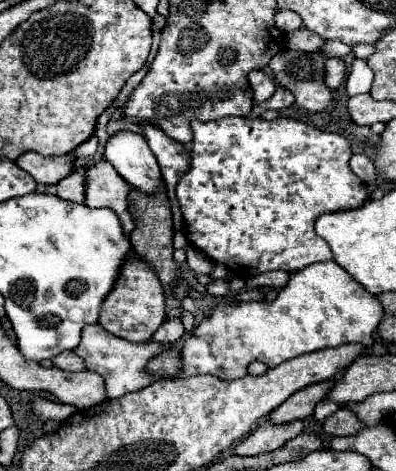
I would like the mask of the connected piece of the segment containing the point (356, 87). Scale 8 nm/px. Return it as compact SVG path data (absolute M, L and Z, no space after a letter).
M355 59L351 65L351 73L347 77L347 93L357 95L357 93L369 93L373 83L373 71L363 59Z

